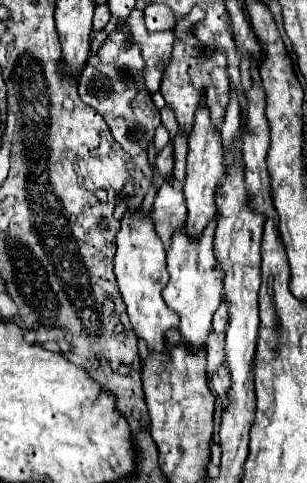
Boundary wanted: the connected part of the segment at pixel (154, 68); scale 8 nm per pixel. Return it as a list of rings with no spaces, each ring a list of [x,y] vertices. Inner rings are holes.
[[[130,16],[126,20],[120,20],[120,24],[126,22],[132,28],[132,40],[142,44],[142,56],[146,62],[144,70],[144,86],[148,88],[150,94],[154,94],[160,86],[160,76],[162,70],[166,68],[166,62],[170,60],[172,44],[174,44],[174,34],[172,32],[156,32],[150,34],[144,26],[144,16]]]

